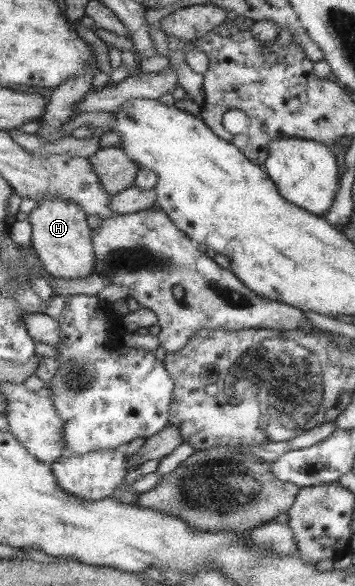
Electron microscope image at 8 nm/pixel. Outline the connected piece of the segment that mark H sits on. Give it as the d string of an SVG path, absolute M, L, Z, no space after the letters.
M59 197L41 199L37 203L28 219L34 229L34 248L45 270L51 276L73 280L93 274L97 258L94 233L87 222L86 210L79 203Z

